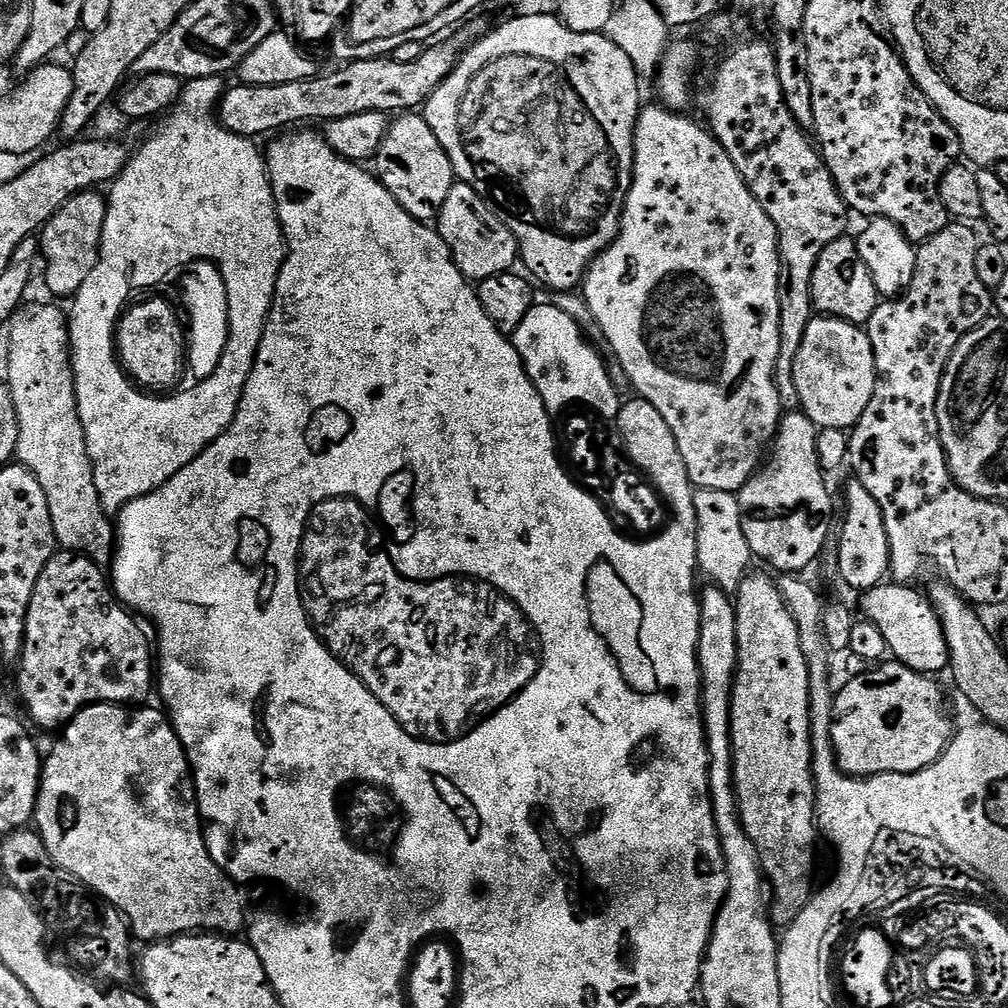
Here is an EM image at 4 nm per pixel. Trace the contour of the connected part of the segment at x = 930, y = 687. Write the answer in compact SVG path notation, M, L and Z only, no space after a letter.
M888 663L854 677L835 697L837 709L848 708L848 713L833 723L830 741L831 751L836 751L835 763L845 776L921 772L936 763L954 739L952 720L943 708L944 692L932 681L935 679L915 672L907 663Z

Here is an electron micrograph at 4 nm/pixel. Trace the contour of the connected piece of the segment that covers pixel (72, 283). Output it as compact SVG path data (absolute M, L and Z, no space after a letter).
M99 191L79 192L49 218L42 229L42 264L48 267L44 280L56 296L75 297L77 290L90 278L100 260L102 226L106 222L108 201Z

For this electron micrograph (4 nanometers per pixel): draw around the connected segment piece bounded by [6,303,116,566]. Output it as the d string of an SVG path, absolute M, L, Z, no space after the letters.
M30 304L21 307L10 321L12 345L8 348L6 383L20 411L20 441L16 454L19 463L27 466L38 478L42 490L46 490L57 545L61 549L89 556L95 564L108 566L114 555L116 533L96 489L96 474L92 471L92 460L88 456L88 440L84 437L84 427L76 405L76 378L72 375L70 355L70 320L52 304Z

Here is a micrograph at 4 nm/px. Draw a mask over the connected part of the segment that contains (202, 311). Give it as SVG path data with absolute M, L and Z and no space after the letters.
M197 261L192 271L184 274L186 276L182 282L182 298L190 318L190 330L188 326L188 370L190 374L192 372L196 376L197 381L202 381L212 376L214 370L218 368L218 363L221 362L222 354L225 352L229 336L228 291L226 290L224 276L213 262Z

